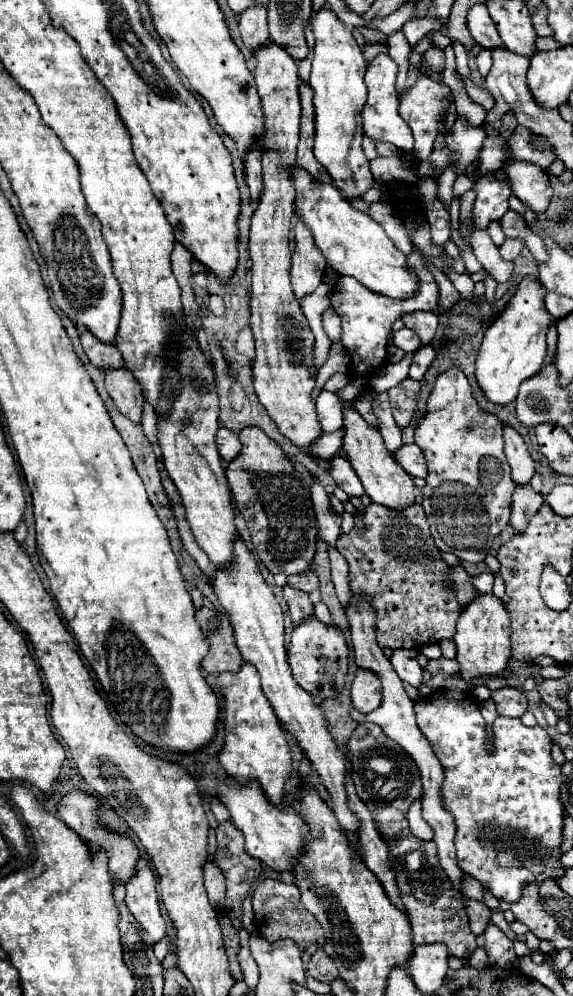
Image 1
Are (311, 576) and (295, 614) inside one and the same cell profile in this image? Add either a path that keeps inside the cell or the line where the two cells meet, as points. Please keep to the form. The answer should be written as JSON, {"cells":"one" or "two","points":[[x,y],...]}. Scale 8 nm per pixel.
{"cells":"two","points":[[287,584],[289,584],[291,587],[294,587],[295,589],[305,591],[305,593],[308,593],[312,596]]}

